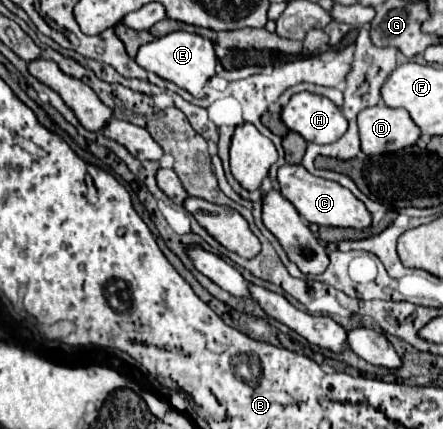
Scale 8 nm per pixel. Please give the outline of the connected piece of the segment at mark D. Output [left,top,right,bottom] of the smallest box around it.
[357,104,421,156]

